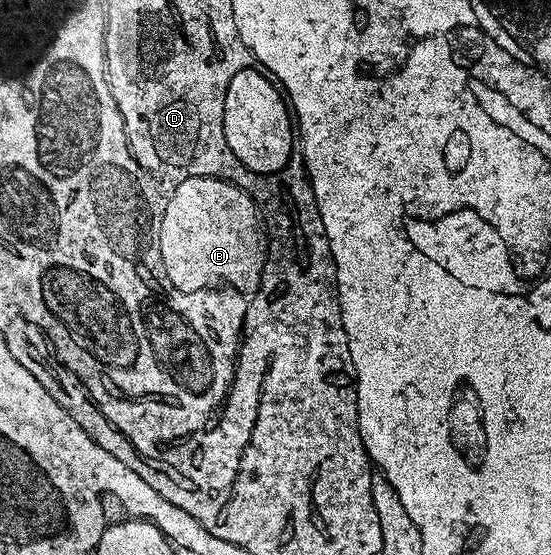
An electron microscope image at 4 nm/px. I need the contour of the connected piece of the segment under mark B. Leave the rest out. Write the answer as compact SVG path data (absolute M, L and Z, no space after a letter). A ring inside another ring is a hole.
M203 176L179 184L160 220L159 241L167 277L184 293L224 285L249 297L262 281L268 246L259 210L252 196L230 181Z

